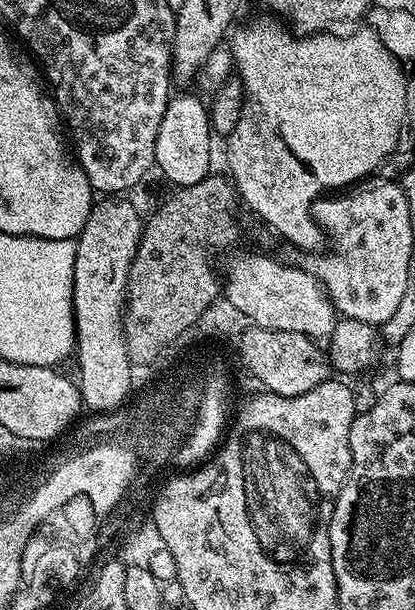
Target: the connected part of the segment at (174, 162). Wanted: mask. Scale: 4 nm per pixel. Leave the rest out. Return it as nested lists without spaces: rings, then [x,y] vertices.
[[[176,93],[161,116],[161,128],[157,130],[157,148],[155,149],[155,166],[169,181],[178,188],[197,184],[212,173],[211,166],[211,115],[206,101],[195,94]]]

